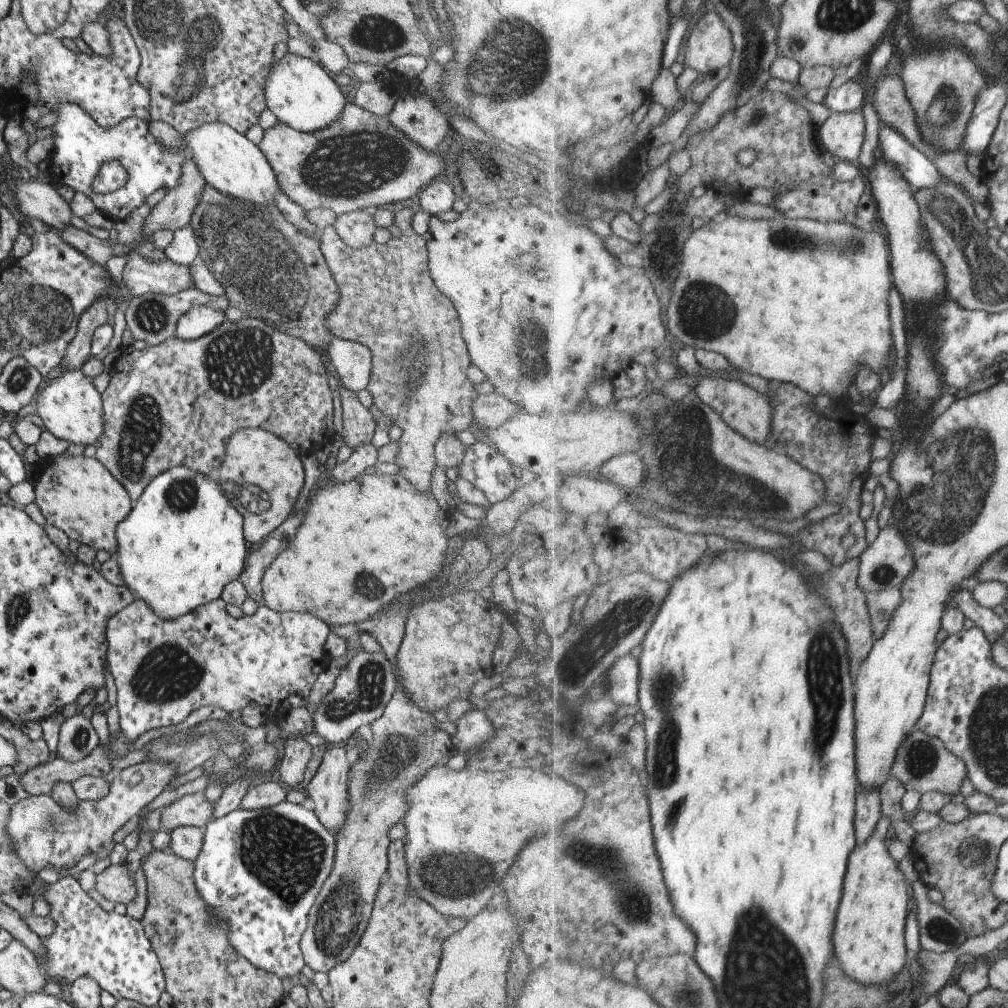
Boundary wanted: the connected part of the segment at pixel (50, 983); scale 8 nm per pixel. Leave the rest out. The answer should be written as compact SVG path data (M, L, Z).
M32 876L25 883L18 883L21 892L32 896L45 886L47 892L43 899L49 904L48 915L56 925L50 935L41 939L46 948L44 960L34 956L46 976L41 993L59 997L59 981L71 983L85 975L97 981L101 990L107 991L116 1000L132 1000L146 1007L156 1004L164 991L164 978L140 921L115 911L103 911L73 877L62 878L52 885L45 885L37 876Z

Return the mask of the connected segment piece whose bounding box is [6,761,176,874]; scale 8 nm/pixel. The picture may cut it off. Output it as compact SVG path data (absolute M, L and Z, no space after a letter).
M143 761L114 772L113 781L109 785L108 793L96 801L79 801L73 813L63 810L53 802L50 795L31 795L21 802L10 806L10 813L6 822L6 831L14 842L14 849L22 863L32 872L36 872L47 865L55 868L72 867L86 852L95 852L96 860L109 855L113 847L111 836L121 828L127 820L136 817L155 796L165 790L169 780L176 776L176 764L173 761Z

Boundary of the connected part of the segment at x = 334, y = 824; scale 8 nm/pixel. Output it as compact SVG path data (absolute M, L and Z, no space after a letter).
M336 744L327 749L317 767L315 774L309 780L307 801L319 822L331 833L335 834L344 823L344 814L348 809L347 787L349 779L349 765L345 757L343 744Z

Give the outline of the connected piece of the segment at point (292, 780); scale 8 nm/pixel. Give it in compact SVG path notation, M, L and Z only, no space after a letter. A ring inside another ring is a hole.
M287 737L283 744L283 758L279 761L278 781L289 790L303 779L305 764L310 757L311 747L301 737Z

